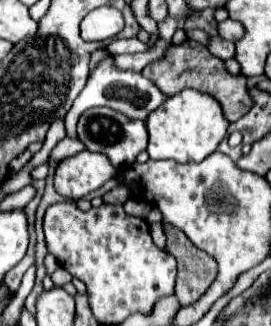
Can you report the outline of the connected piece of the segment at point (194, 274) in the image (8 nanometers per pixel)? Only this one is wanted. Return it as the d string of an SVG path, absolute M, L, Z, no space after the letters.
M162 223L162 229L168 237L166 249L178 261L176 285L212 285L218 273L216 261L210 255L198 251L178 227Z

